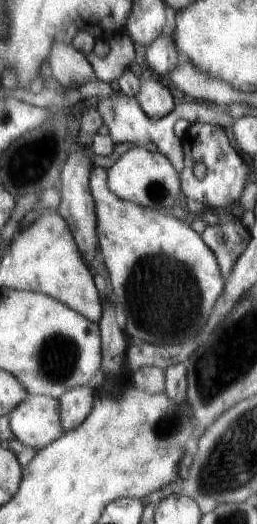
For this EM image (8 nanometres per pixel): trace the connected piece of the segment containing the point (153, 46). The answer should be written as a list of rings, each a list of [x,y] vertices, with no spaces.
[[[162,34],[146,46],[146,60],[158,77],[168,78],[178,68],[176,56],[180,54],[172,44],[171,36]]]

